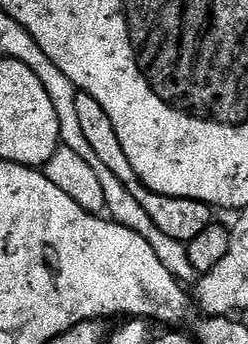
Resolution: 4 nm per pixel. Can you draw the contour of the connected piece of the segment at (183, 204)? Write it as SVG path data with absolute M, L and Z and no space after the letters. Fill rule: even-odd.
M80 92L77 96L77 120L81 123L81 132L85 136L85 141L97 152L97 160L102 160L109 169L113 171L113 176L129 188L129 193L137 199L137 204L145 208L145 213L165 232L165 236L173 236L173 240L178 242L191 242L193 236L205 232L213 224L212 207L204 204L201 200L189 200L188 198L174 198L164 194L155 194L146 184L133 172L133 164L129 164L125 151L121 149L121 139L117 137L117 131L113 128L113 120L109 120L105 108L93 100L93 96Z

